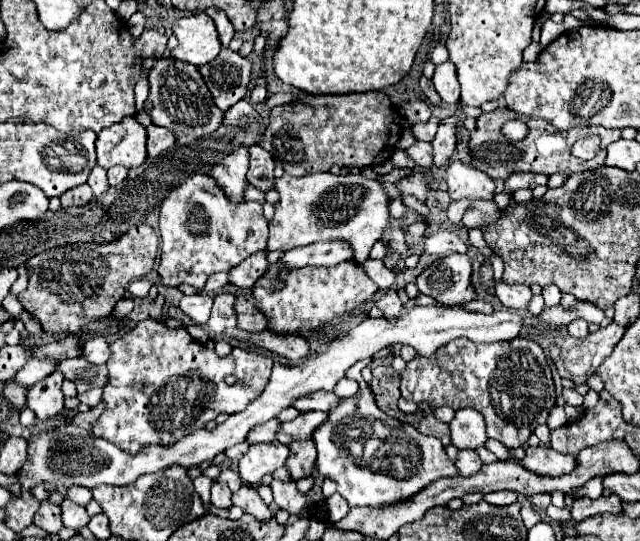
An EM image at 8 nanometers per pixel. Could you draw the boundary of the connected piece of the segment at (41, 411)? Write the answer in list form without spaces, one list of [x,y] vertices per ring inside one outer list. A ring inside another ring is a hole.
[[[53,372],[27,392],[27,406],[37,414],[39,420],[47,420],[63,410],[63,392],[61,392],[63,374]]]

